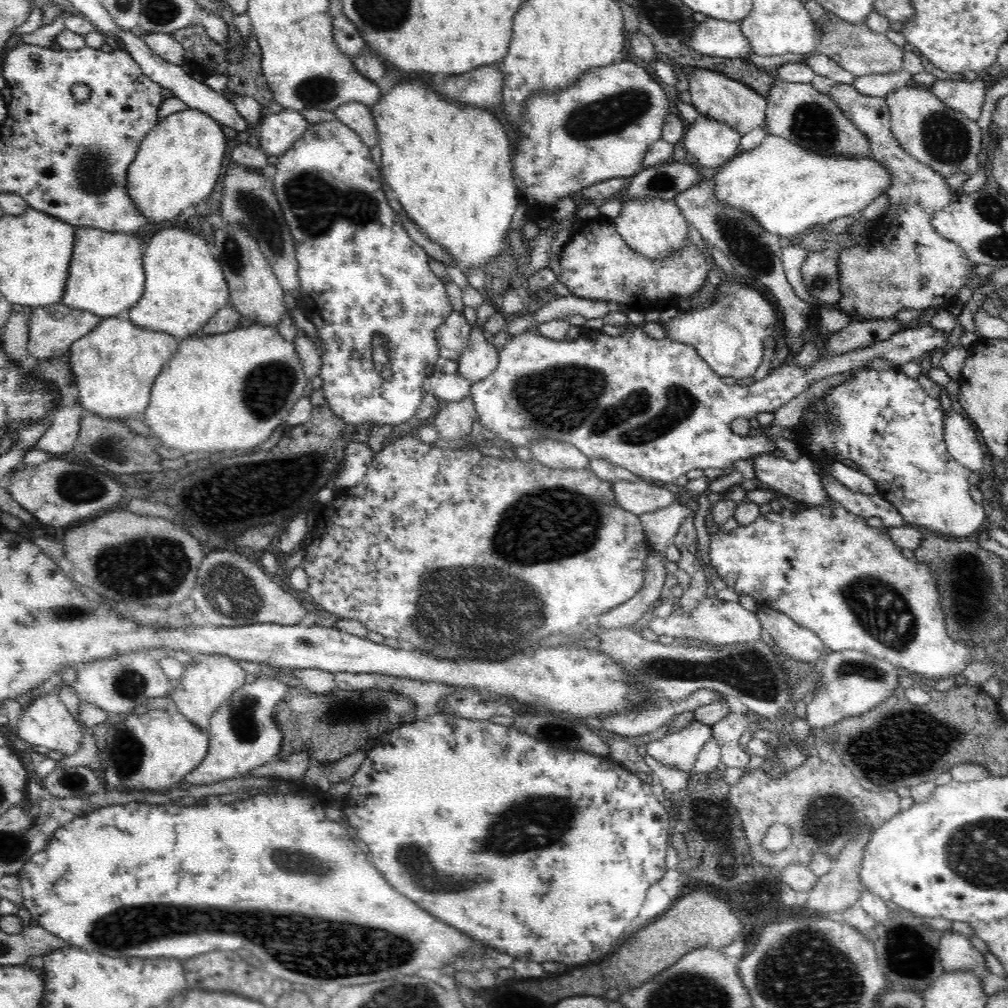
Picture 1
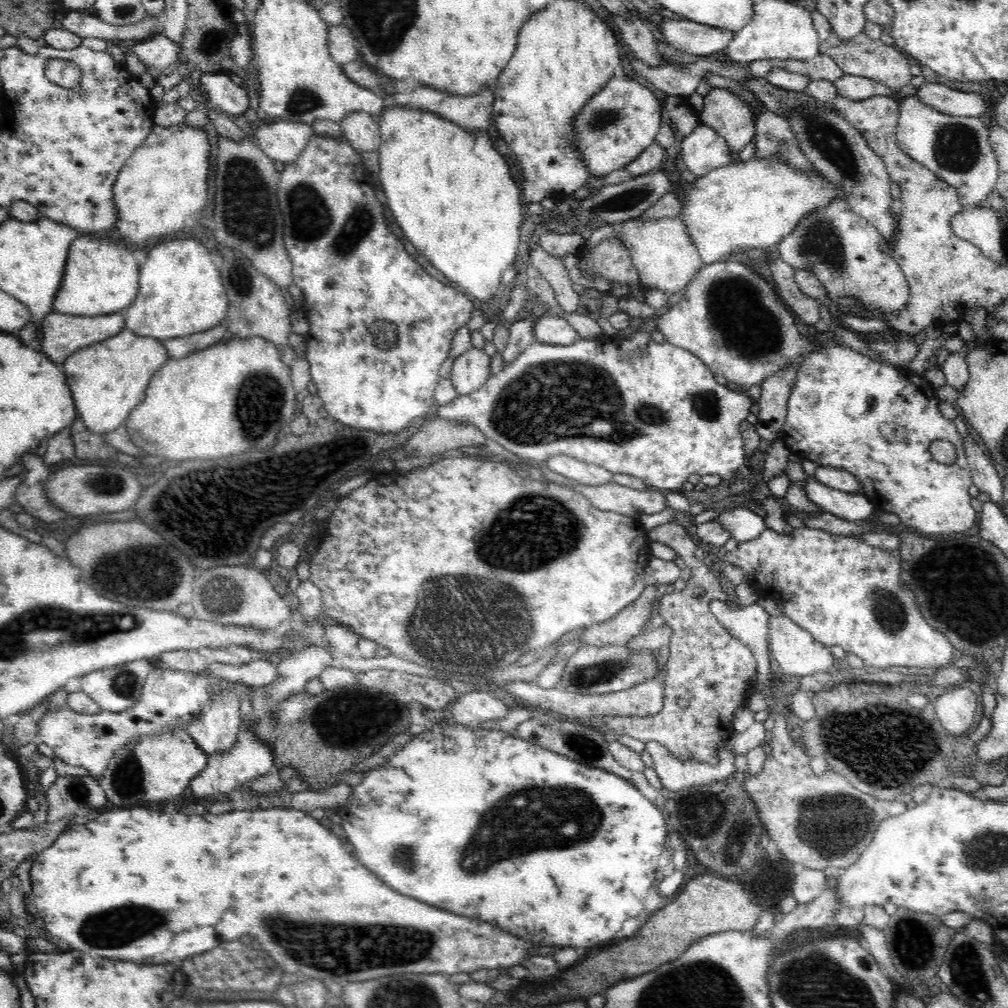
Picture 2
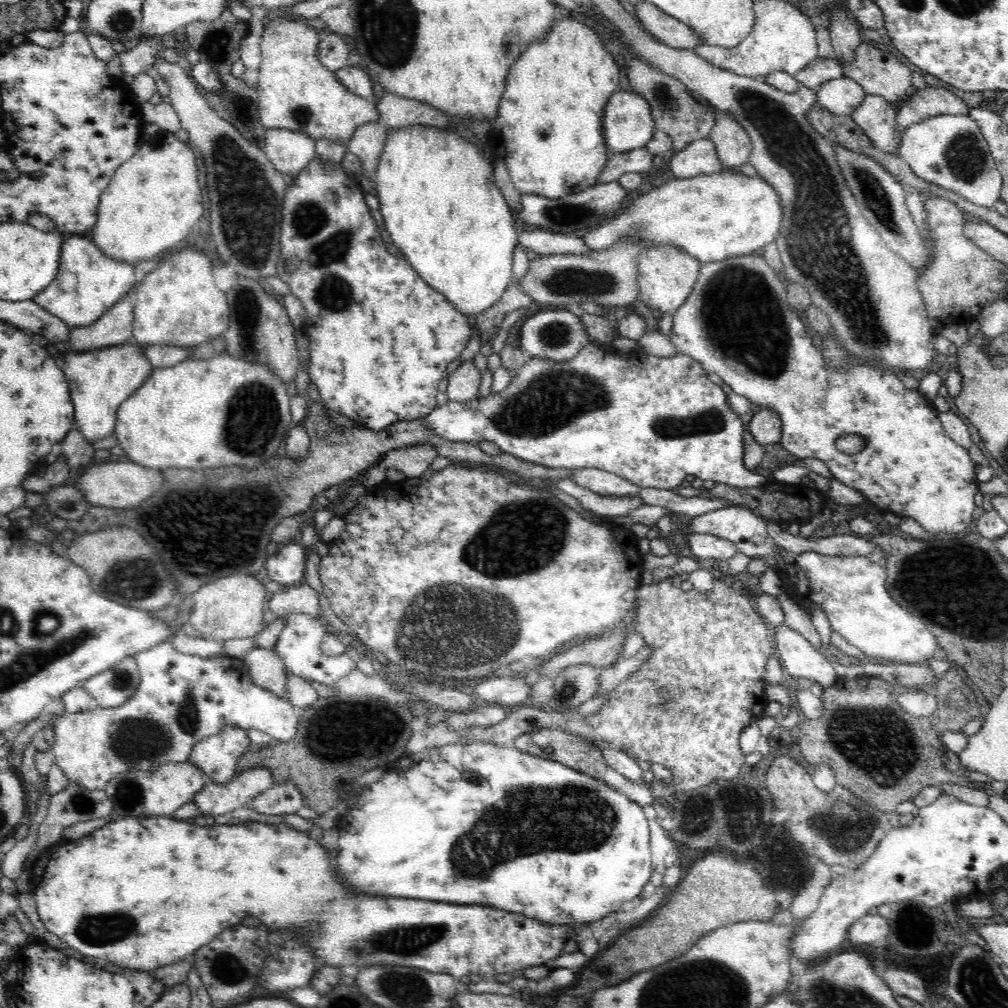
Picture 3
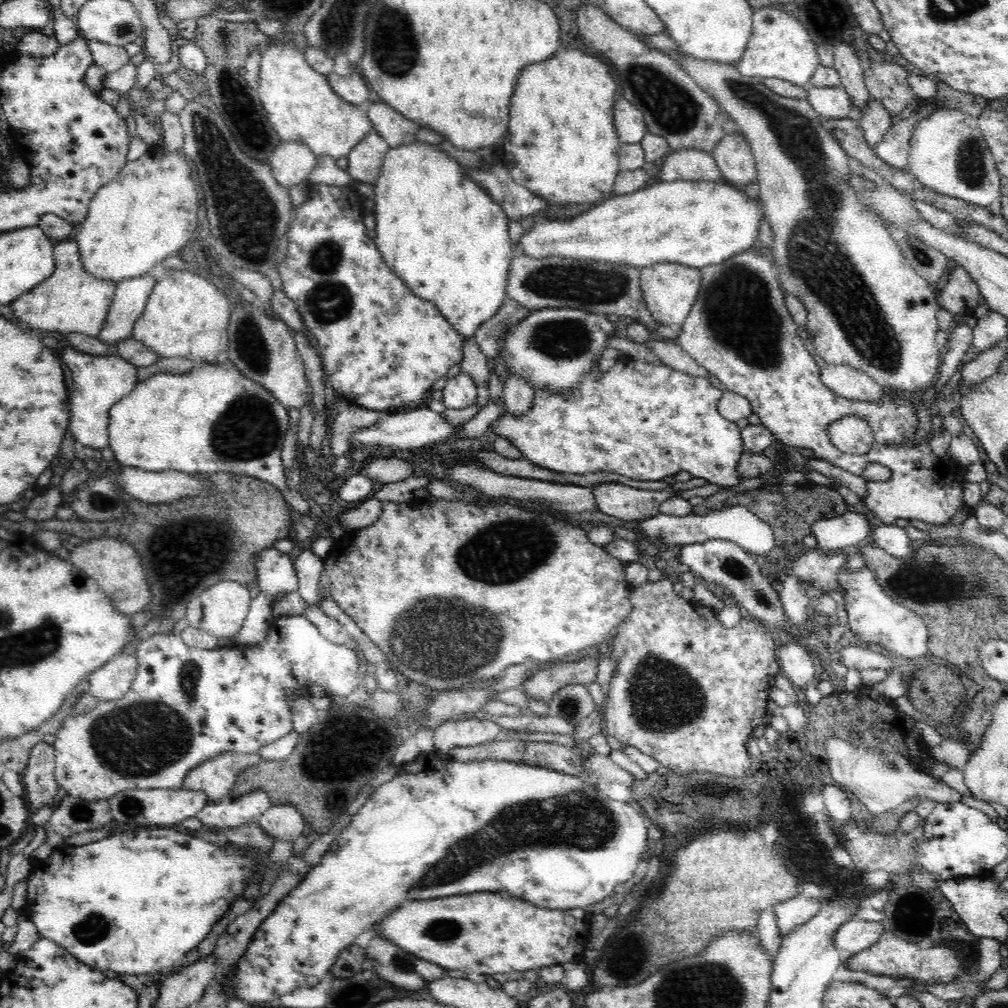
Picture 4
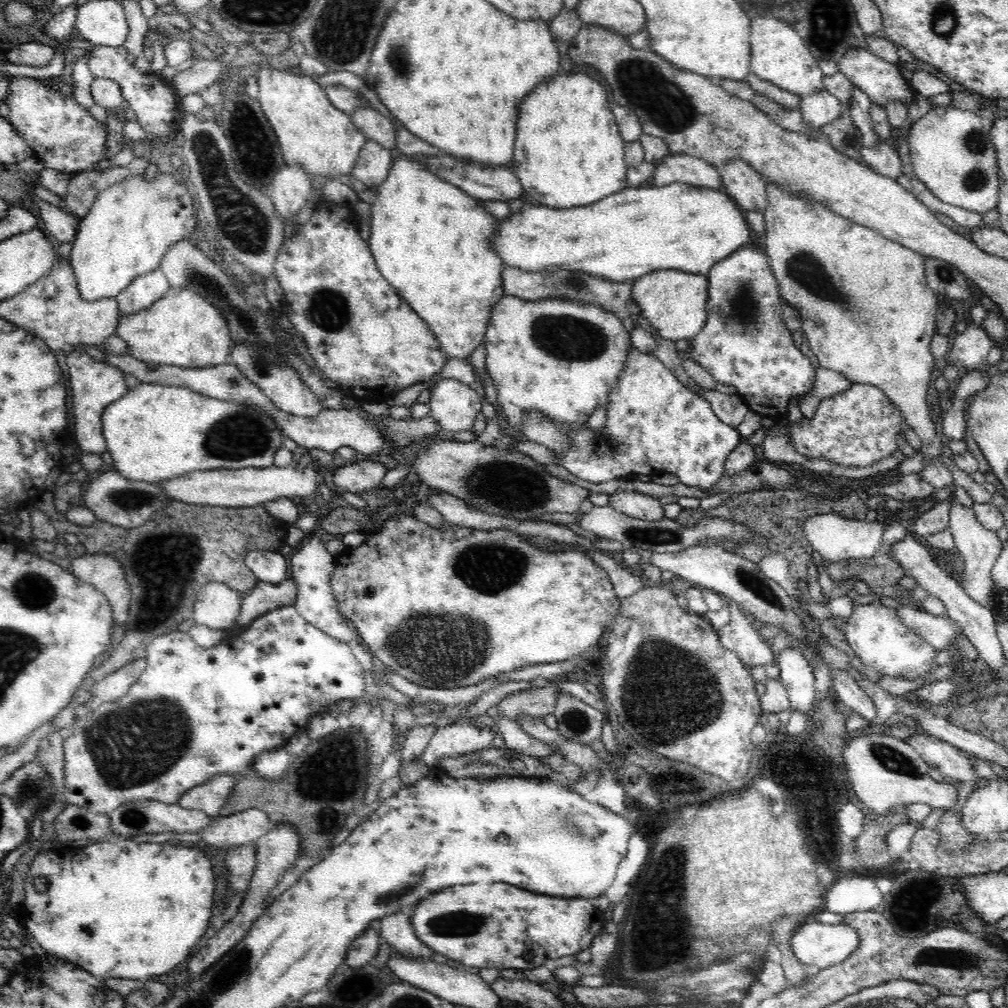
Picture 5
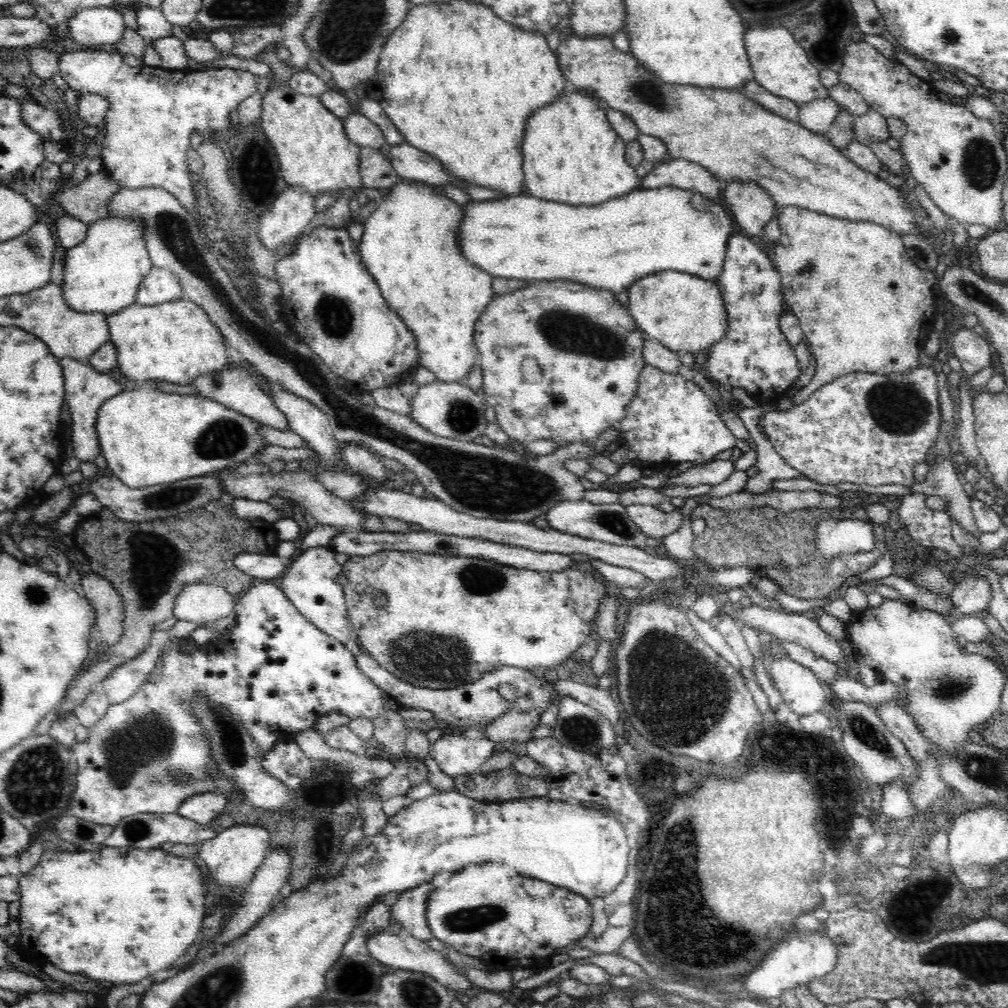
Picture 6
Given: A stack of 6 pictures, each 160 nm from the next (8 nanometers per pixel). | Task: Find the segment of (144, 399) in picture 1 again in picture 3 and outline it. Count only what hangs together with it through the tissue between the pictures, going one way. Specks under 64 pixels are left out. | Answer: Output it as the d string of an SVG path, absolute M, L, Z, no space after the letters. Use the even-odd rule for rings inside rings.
M133 341L126 343L86 352L66 352L64 355L61 369L70 385L75 428L84 435L90 447L97 440L113 440L118 407L144 384L154 370L144 355L146 346L137 341L136 345Z

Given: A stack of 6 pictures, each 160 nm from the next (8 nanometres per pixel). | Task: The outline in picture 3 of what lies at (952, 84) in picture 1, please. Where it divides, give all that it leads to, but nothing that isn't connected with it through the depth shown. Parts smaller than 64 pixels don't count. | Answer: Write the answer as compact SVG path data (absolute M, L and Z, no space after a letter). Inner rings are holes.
M927 87L917 90L897 112L897 133L902 137L906 128L927 117L938 115L968 115L971 108L963 97L948 90Z

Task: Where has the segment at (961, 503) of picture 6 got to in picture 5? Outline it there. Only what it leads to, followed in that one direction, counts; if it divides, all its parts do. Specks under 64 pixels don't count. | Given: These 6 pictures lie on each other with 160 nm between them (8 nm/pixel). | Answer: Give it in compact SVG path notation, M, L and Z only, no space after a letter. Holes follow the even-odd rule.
M766 181L766 196L767 196L767 207L765 213L762 215L765 218L765 236L766 236L766 252L765 255L768 257L768 262L772 267L773 273L775 274L776 280L779 285L779 292L784 301L790 307L798 309L802 316L802 332L804 340L808 341L810 350L820 364L821 369L832 370L847 377L848 380L853 383L866 383L878 386L882 392L886 393L888 399L892 400L894 406L898 407L904 415L904 419L907 424L915 431L915 434L922 440L922 447L919 448L930 460L925 464L919 475L928 484L934 486L935 489L946 488L950 484L954 483L954 477L952 472L948 469L948 466L944 462L940 461L943 457L944 451L938 434L936 434L934 426L934 418L928 411L928 404L926 404L926 392L928 392L928 384L932 375L932 371L935 366L934 356L930 353L930 342L934 335L937 334L937 323L936 313L940 308L938 304L938 298L936 294L930 289L928 281L926 280L926 257L919 252L910 250L906 246L894 242L880 233L874 231L873 228L868 228L859 225L857 222L848 220L844 216L838 216L836 212L832 212L829 208L822 206L819 202L814 202L805 198L805 196L794 196L793 192L782 190L779 186ZM954 490L947 496L947 500L951 502L949 510L949 527L952 538L955 540L955 546L959 553L964 556L964 572L962 572L961 587L973 598L978 604L992 609L994 607L994 580L991 578L991 571L1000 556L1003 549L1002 541L998 539L996 532L985 529L980 521L976 518L973 507L964 506L956 499Z

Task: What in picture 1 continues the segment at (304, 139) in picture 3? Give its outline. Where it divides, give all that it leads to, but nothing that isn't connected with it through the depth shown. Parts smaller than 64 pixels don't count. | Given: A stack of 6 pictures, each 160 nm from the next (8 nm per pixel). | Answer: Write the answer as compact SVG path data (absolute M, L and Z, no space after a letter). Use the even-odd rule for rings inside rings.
M283 110L268 114L258 126L261 149L269 156L282 156L306 132L309 122L301 112Z

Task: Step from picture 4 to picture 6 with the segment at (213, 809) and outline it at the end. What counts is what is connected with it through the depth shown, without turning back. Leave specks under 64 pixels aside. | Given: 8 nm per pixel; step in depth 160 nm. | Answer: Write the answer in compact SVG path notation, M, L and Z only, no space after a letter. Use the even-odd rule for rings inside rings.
M234 824L231 828L223 829L211 840L200 845L199 856L204 860L206 868L211 873L211 880L220 888L235 888L241 892L252 882L254 872L262 866L268 856L271 845L270 833L257 824Z

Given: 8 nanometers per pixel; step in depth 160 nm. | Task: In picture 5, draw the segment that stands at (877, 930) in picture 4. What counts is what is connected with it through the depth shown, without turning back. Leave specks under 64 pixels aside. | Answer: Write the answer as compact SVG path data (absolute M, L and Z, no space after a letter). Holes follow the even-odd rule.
M812 921L800 925L791 936L793 955L809 969L834 966L850 956L859 945L856 928L847 924L821 924Z

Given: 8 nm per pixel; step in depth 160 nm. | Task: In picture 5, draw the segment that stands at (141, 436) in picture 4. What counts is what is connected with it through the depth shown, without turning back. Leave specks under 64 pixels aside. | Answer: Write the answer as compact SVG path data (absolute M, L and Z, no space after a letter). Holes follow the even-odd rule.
M142 382L105 408L102 429L116 471L128 480L149 483L172 480L192 471L271 467L274 465L274 454L284 439L274 419L249 404L214 399L181 385Z

